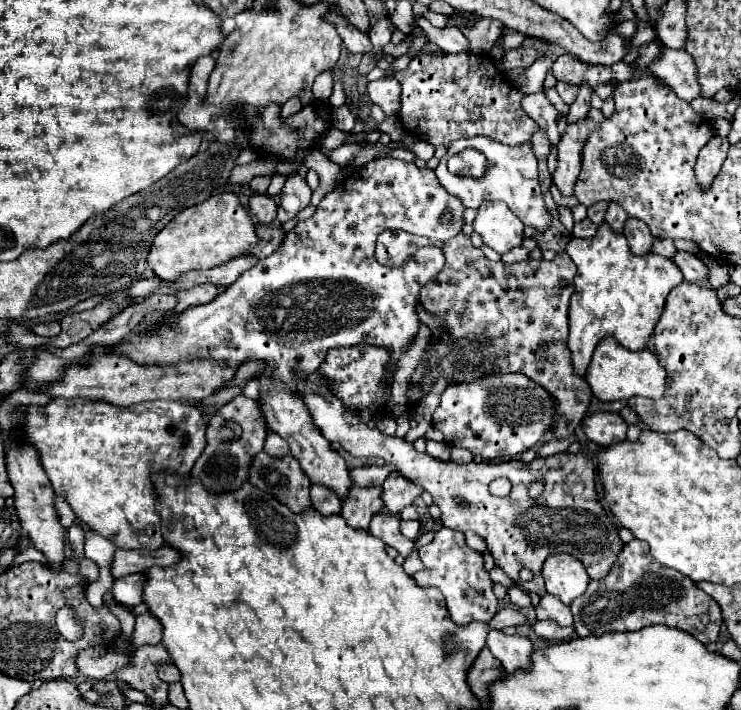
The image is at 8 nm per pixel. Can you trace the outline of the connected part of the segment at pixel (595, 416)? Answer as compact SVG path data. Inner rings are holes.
M591 412L589 416L583 418L581 424L585 436L593 442L597 442L599 446L609 446L609 444L617 444L623 442L627 436L627 422L613 412Z

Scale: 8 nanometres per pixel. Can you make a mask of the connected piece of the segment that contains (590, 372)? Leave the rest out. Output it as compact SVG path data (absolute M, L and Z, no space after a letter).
M607 336L607 340L601 340L593 352L593 360L587 368L585 380L591 386L591 392L595 398L603 402L615 402L615 400L627 400L631 396L645 396L645 398L659 398L663 396L665 388L665 372L657 362L657 356L649 350L627 350L623 348L615 338Z

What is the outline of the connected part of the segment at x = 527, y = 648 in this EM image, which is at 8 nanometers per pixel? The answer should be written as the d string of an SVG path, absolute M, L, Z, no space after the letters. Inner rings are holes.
M489 630L487 648L501 662L501 666L507 674L515 672L517 668L527 666L529 656L533 652L533 644L531 644L529 638L507 636L501 630Z

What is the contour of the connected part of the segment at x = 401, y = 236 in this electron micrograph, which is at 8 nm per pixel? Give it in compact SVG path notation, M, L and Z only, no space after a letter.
M387 230L379 236L377 240L377 250L375 250L375 258L379 260L379 264L385 266L399 266L405 262L405 258L413 256L415 250L429 246L429 238L421 238L421 236L411 236L403 230Z

